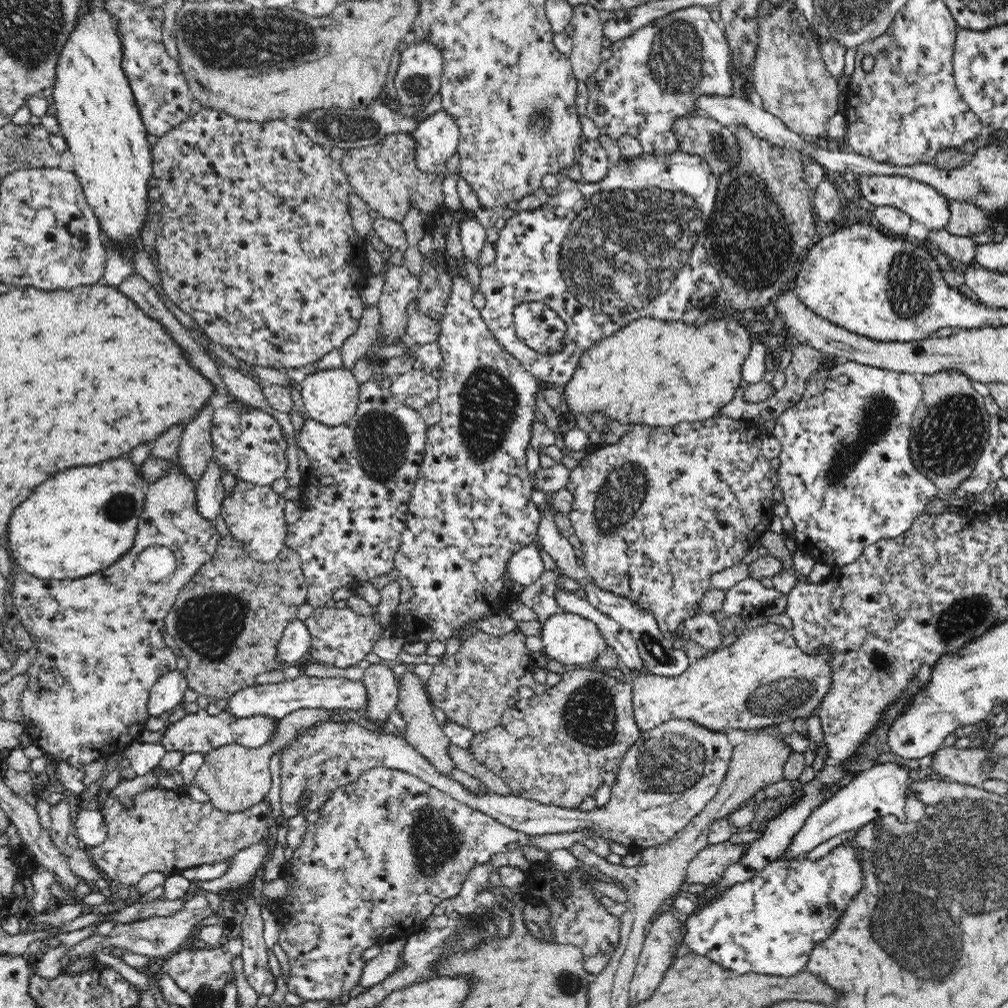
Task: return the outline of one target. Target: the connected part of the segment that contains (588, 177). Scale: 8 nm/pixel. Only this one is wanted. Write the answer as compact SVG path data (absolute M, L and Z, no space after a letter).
M584 139L581 144L580 174L582 180L592 183L602 180L611 168L607 154L599 141Z

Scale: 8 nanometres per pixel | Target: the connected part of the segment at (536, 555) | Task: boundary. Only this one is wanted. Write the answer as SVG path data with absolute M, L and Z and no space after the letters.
M531 543L510 558L508 565L510 586L513 584L531 586L546 572L542 557L540 557L541 551L542 548L538 544Z

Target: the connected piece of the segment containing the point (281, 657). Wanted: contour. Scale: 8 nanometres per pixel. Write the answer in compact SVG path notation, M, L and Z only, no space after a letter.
M294 619L283 632L283 638L277 649L276 661L291 666L309 652L311 635L305 623Z

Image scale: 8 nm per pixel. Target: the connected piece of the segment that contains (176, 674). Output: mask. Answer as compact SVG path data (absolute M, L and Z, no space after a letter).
M176 669L164 673L150 689L150 715L167 716L183 705L184 693L188 690L188 681L184 671Z

